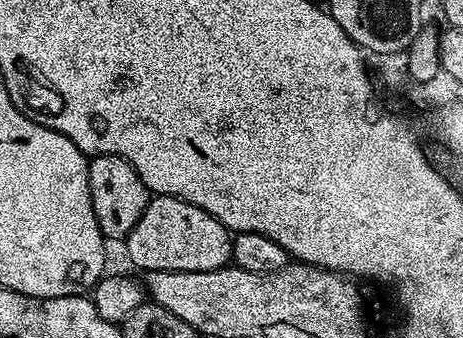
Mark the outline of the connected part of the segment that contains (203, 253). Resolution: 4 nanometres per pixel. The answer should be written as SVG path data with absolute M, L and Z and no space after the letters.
M166 194L150 197L138 222L123 239L129 258L141 272L146 270L178 270L179 272L211 272L230 265L233 257L231 232L215 216Z

